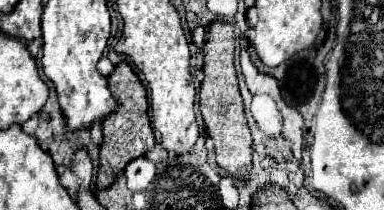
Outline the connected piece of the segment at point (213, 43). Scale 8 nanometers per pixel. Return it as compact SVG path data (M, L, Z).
M212 22L210 34L204 44L204 82L200 90L200 112L206 124L206 134L214 140L216 162L230 176L248 180L252 170L252 134L246 124L244 106L234 70L234 30L226 22Z

